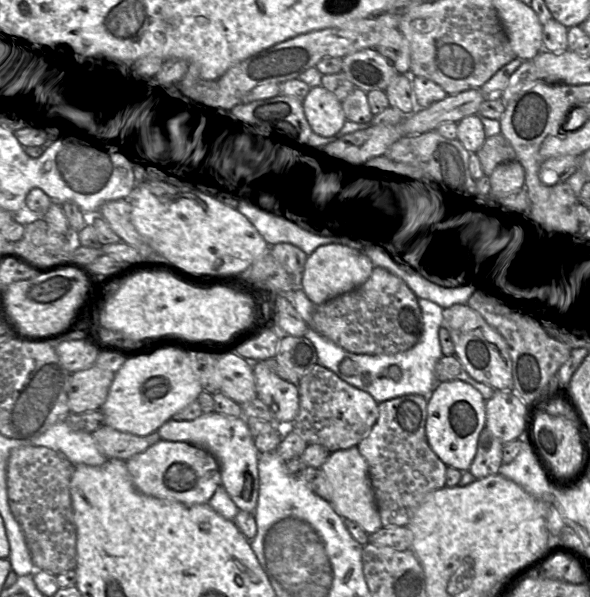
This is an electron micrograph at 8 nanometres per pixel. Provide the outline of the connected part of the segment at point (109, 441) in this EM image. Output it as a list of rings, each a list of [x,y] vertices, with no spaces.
[[[107,425],[93,432],[92,436],[107,459],[121,459],[124,461],[144,452],[161,440],[158,432],[140,437],[115,430]]]

